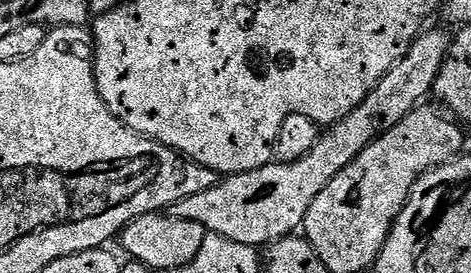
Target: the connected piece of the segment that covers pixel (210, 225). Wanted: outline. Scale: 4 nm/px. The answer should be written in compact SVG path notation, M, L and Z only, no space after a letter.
M441 30L428 32L420 33L419 37L412 42L407 56L402 58L374 86L369 96L349 116L320 133L317 144L313 146L313 151L307 153L301 160L294 161L293 164L272 162L267 166L255 169L253 172L228 175L220 179L220 182L213 188L194 193L193 196L186 197L185 200L172 206L169 211L170 217L192 220L192 222L205 227L208 233L221 235L222 238L233 240L234 243L256 248L268 246L278 239L294 235L302 227L313 200L324 191L329 181L333 180L338 172L343 171L348 164L355 160L371 142L375 142L385 131L396 127L405 116L412 113L426 94L434 89L436 78L443 67L444 54L448 51L449 37L447 38Z

